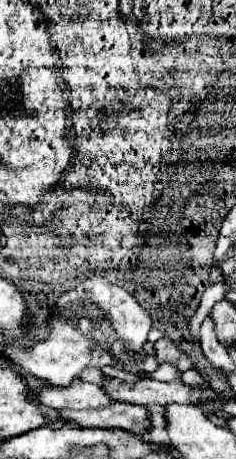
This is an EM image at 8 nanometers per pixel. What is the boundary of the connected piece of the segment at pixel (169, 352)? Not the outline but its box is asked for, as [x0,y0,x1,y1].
[155,337,193,369]

